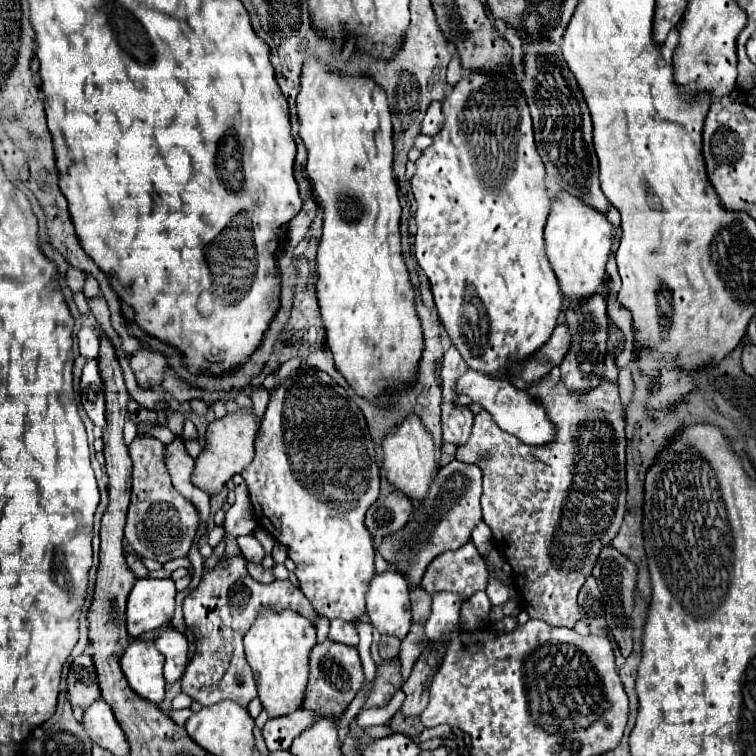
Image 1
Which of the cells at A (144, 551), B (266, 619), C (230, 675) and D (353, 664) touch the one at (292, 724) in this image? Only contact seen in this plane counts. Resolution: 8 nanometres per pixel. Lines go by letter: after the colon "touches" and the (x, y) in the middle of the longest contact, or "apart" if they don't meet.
A: apart
B: touches (285, 713)
C: apart
D: touches (309, 709)

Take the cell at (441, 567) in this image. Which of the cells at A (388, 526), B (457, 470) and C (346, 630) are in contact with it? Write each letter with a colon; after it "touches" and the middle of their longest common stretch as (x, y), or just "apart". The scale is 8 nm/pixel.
A: apart
B: touches (439, 555)
C: apart

